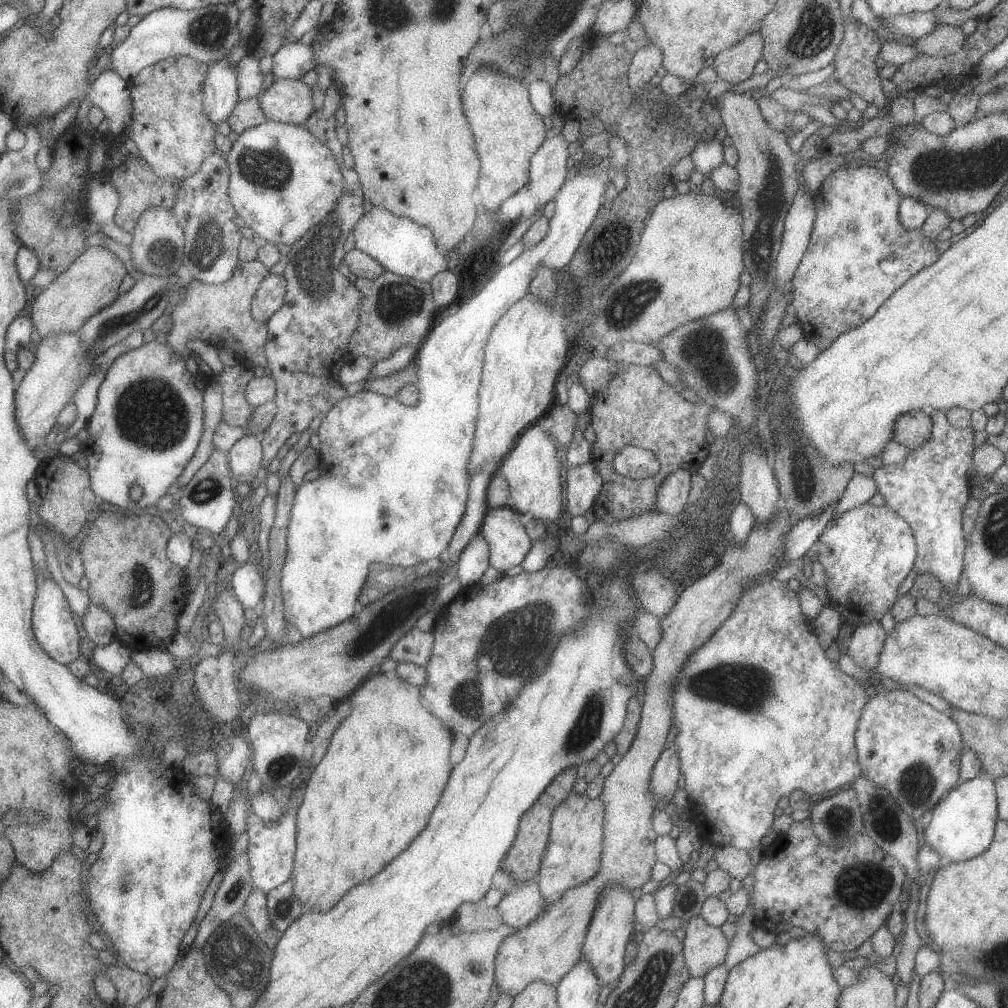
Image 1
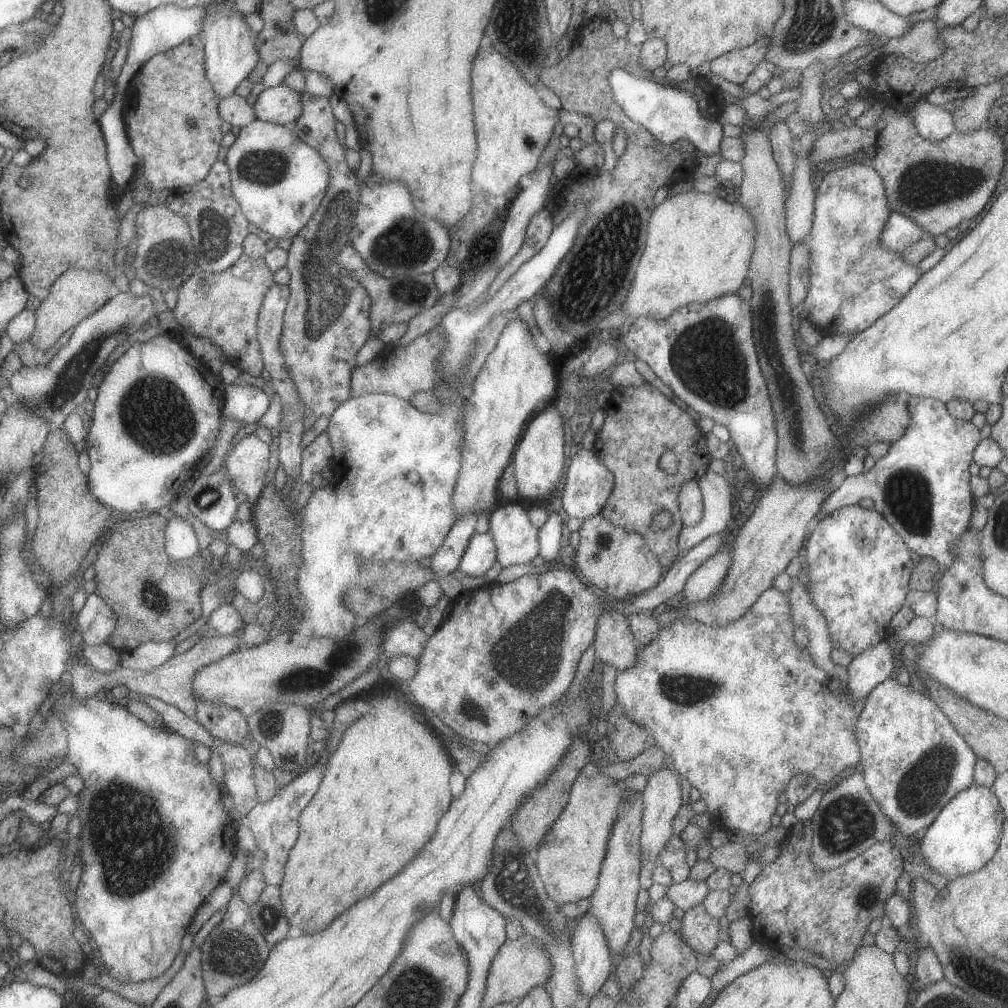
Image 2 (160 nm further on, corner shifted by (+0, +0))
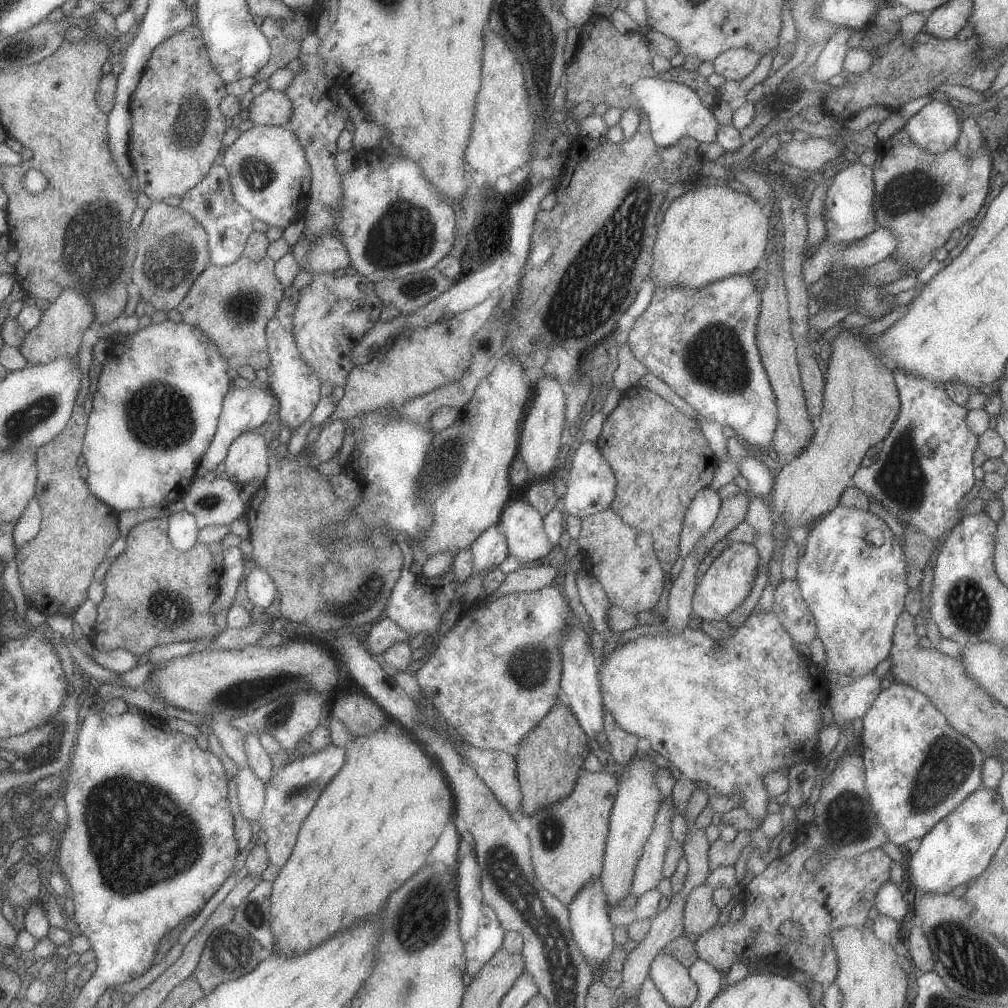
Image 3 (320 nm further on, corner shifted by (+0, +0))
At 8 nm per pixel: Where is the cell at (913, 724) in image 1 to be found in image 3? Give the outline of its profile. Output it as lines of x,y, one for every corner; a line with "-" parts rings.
893,679
891,683
889,688
881,690
864,714
859,751
864,762
868,794
880,826
884,828
888,841
900,847
914,839
922,839
936,822
956,810
972,792
983,787
982,766
986,755
968,736
952,728
922,692

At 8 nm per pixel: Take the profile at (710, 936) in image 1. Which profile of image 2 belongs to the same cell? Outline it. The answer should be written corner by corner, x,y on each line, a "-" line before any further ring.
702,903
689,908
681,918
681,931
686,944
694,950
710,956
722,939
719,920
710,916

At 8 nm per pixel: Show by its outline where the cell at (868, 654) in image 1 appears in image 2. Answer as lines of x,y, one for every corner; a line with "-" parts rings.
888,640
864,649
855,656
848,667
847,689
855,702
865,701
876,685
884,682
894,672
894,656

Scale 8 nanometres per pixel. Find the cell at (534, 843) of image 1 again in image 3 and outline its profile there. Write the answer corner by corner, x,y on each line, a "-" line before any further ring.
556,703
556,706
540,720
515,749
514,758
517,763
517,778
522,792
522,810
530,816
544,806
556,804
568,798
576,787
580,770
591,751
590,740
580,727
571,710

